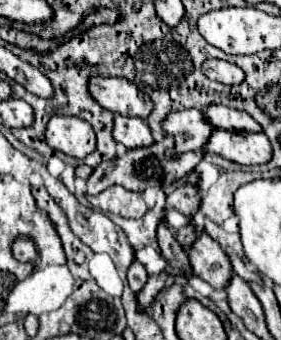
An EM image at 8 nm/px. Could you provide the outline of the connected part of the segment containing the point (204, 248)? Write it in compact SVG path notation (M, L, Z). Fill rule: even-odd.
M207 234L195 240L195 244L189 250L189 260L193 272L199 278L211 282L215 290L223 290L229 284L229 278L233 278L229 256L219 246L219 242Z

